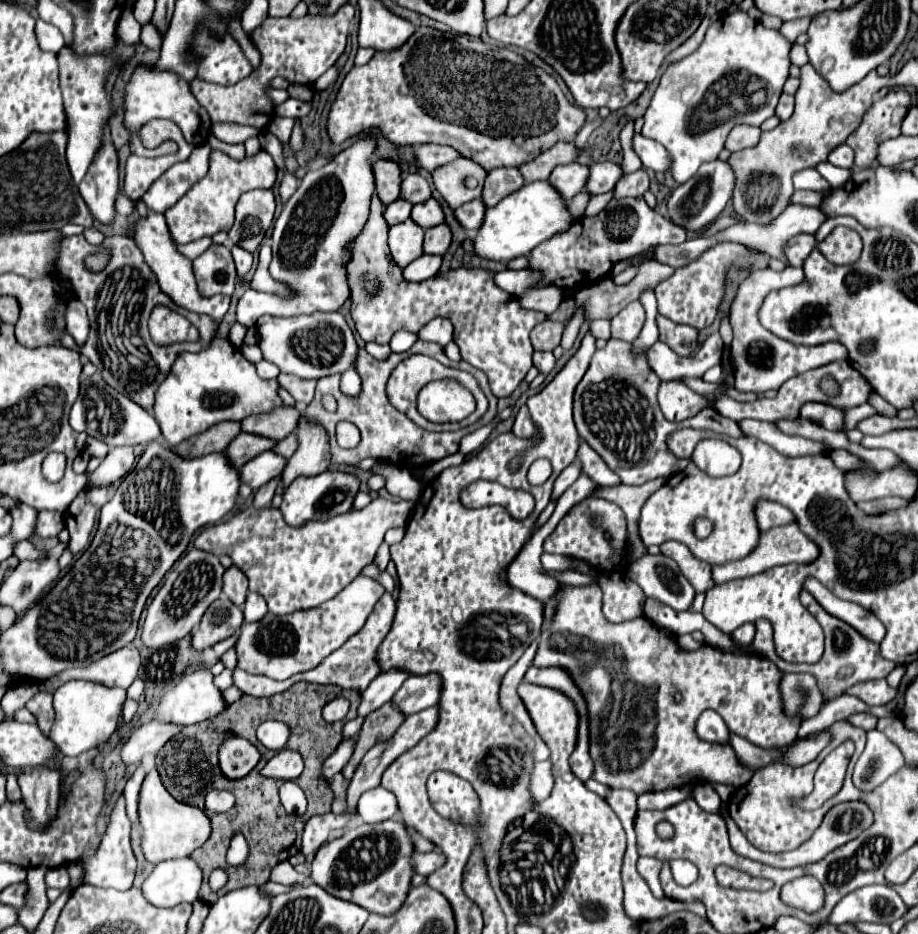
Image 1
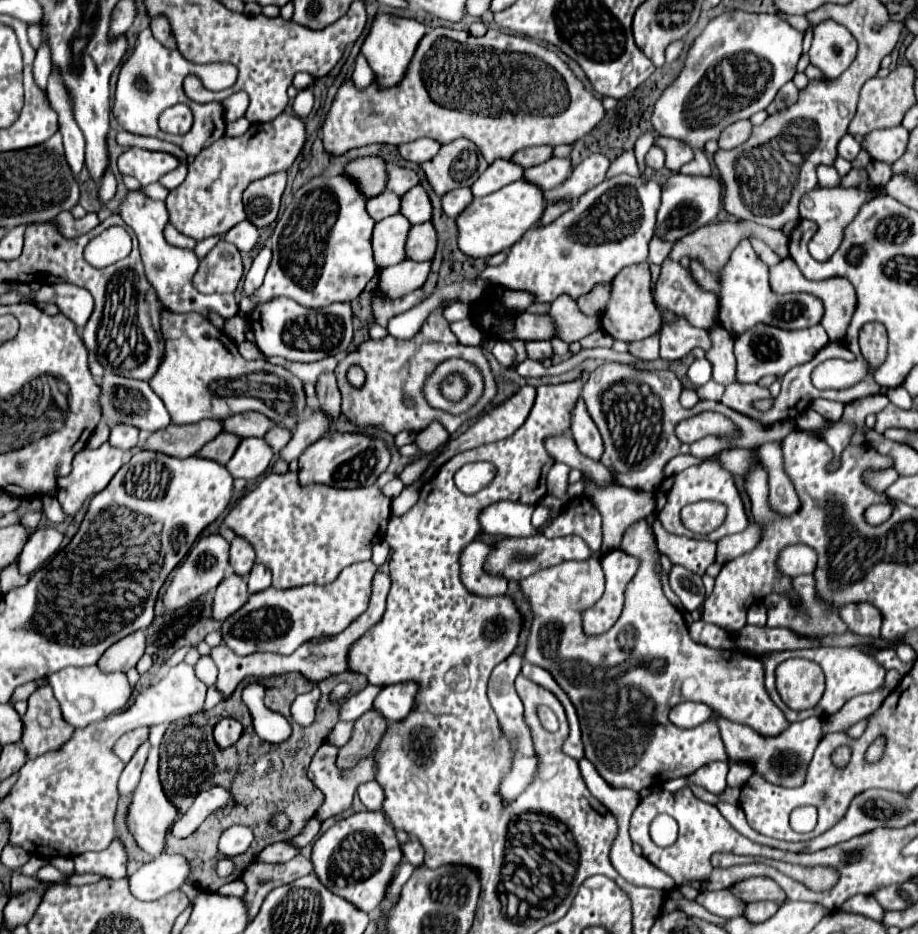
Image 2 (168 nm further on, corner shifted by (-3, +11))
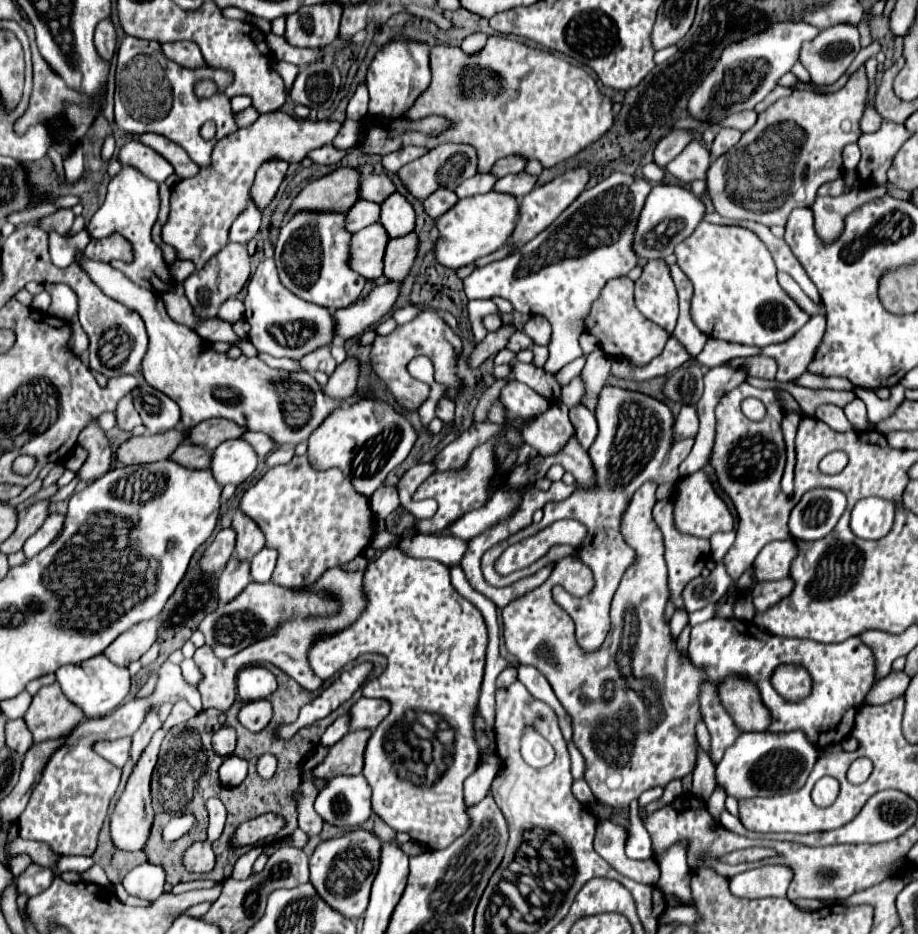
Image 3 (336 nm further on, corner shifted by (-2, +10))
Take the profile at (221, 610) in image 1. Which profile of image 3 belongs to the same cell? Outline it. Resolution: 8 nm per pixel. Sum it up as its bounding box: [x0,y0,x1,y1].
[219,557,249,603]

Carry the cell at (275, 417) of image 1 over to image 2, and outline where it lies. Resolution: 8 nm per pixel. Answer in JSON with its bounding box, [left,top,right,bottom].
[222,412,272,438]

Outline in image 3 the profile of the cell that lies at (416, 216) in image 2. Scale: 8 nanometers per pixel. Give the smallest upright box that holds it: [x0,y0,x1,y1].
[381,193,415,237]

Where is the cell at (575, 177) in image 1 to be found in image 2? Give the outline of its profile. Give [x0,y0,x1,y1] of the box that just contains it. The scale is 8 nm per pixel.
[522,158,572,190]

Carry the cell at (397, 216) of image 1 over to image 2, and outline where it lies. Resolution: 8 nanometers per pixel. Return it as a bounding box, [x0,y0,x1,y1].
[366,190,400,222]

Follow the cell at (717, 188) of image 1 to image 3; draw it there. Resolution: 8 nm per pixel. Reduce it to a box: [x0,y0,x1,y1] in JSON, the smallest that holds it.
[635,183,705,259]

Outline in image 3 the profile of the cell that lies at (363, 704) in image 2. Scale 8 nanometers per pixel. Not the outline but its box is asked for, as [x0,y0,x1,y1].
[321,711,349,747]

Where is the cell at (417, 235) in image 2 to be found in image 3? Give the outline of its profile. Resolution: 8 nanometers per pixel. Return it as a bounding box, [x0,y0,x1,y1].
[385,233,419,281]

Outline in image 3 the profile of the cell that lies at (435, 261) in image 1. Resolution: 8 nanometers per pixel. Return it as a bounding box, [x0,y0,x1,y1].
[335,281,401,339]

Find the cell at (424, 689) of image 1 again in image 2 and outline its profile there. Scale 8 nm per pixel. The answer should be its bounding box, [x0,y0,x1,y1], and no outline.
[372,682,418,722]

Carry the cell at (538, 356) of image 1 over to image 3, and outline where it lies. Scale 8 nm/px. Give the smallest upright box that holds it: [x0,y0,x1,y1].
[507,331,533,351]

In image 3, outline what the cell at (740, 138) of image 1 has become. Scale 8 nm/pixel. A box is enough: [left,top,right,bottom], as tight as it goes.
[711,127,741,157]

